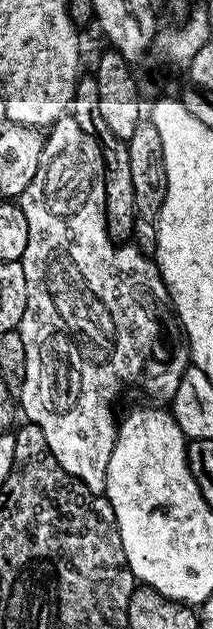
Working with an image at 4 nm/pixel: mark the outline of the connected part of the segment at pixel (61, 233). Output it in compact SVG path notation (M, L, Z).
M65 113L61 115L57 123L53 123L50 130L47 132L46 138L43 140L43 147L40 153L40 164L36 173L25 191L19 195L18 202L22 213L26 213L26 225L29 226L29 240L26 241L26 250L23 253L21 263L23 265L23 273L26 278L26 310L22 313L22 321L19 325L20 336L22 337L22 345L26 345L26 381L22 385L18 396L18 407L22 412L23 418L29 423L38 425L38 429L42 429L42 433L46 437L46 445L50 445L50 453L54 453L54 457L58 461L58 465L62 465L62 469L66 469L66 473L70 473L79 483L84 483L96 495L104 495L106 492L106 469L110 465L110 453L114 449L114 441L116 440L116 428L118 426L117 420L112 420L112 398L123 389L124 383L133 383L136 387L141 387L148 395L153 395L153 400L160 401L163 395L172 397L178 389L178 381L182 379L182 373L190 365L190 356L188 354L187 346L182 345L182 332L180 330L179 322L172 309L172 301L168 298L168 290L160 276L160 270L156 268L155 258L149 257L145 252L141 251L136 246L135 242L124 241L119 245L117 240L110 237L108 226L106 225L106 181L104 180L104 158L102 157L102 149L98 145L98 141L89 133L87 126L75 114Z

